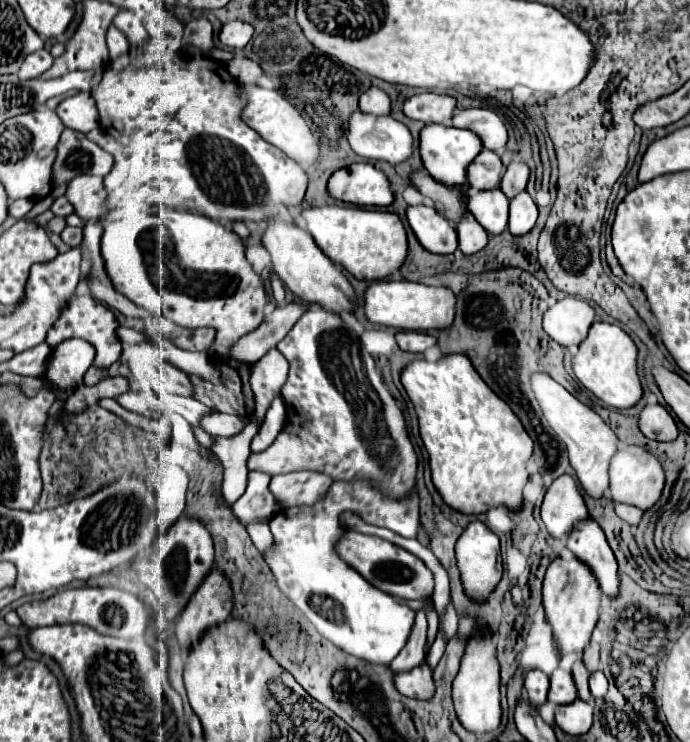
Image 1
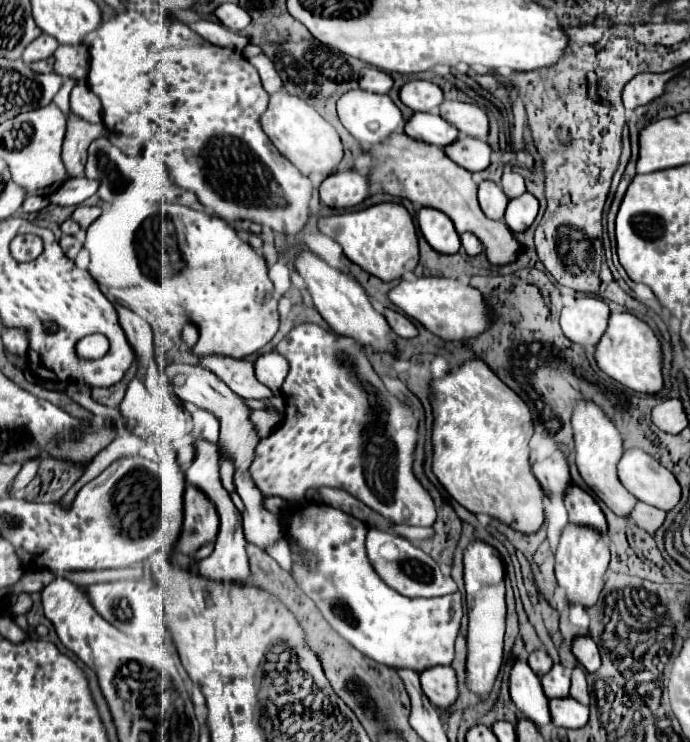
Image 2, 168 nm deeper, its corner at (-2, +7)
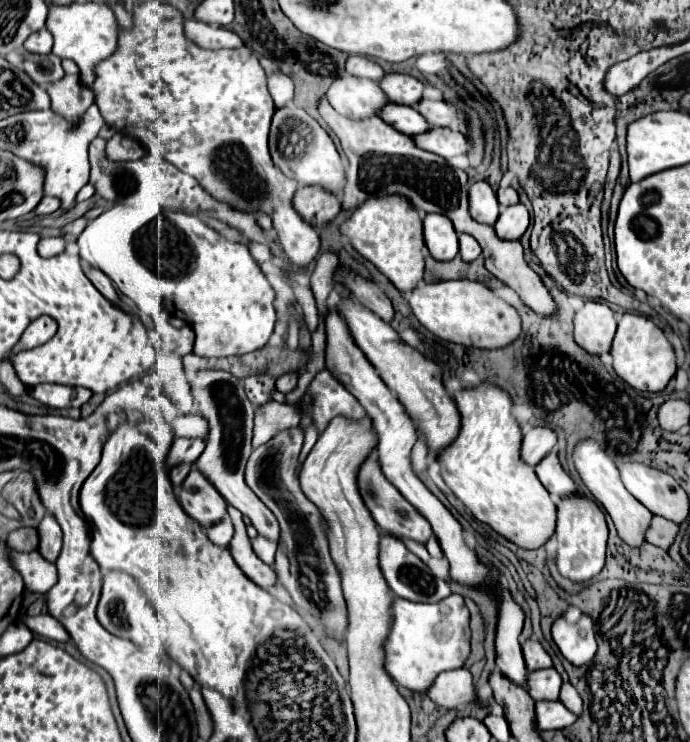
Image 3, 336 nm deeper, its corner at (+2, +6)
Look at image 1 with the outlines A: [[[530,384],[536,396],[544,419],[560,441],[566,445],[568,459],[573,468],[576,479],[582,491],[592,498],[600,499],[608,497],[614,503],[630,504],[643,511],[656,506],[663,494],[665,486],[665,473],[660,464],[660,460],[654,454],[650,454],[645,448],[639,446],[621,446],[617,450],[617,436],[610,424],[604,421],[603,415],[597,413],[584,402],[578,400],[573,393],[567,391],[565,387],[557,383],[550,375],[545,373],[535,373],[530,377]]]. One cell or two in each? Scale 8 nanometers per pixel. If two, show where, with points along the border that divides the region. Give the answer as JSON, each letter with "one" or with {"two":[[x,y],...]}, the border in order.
{"A":{"two":[[617,450],[612,455],[607,469],[609,479],[607,495]]}}

